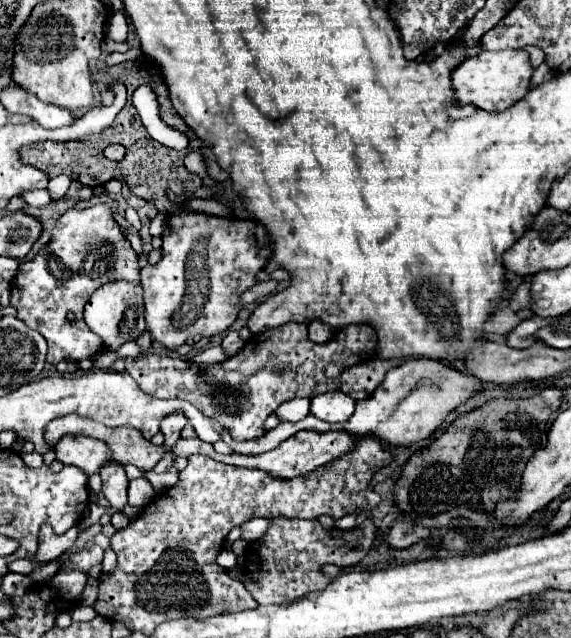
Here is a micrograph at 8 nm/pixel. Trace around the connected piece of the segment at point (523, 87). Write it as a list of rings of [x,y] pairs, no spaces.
[[[503,49],[503,51],[481,51],[475,57],[467,57],[451,75],[455,99],[459,103],[471,103],[485,111],[503,111],[515,105],[529,91],[533,65],[525,49]]]

